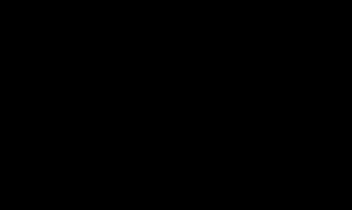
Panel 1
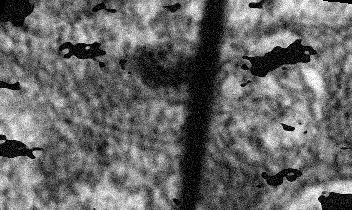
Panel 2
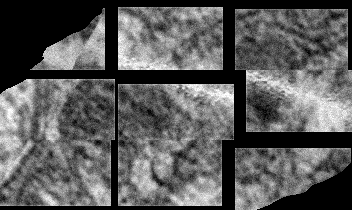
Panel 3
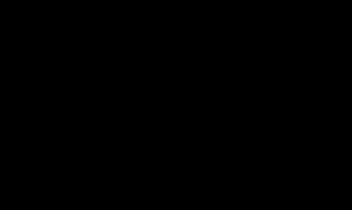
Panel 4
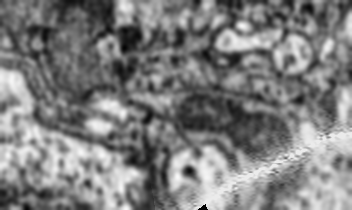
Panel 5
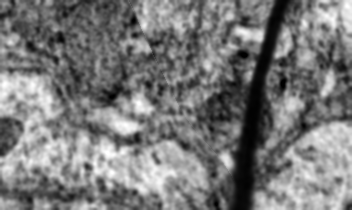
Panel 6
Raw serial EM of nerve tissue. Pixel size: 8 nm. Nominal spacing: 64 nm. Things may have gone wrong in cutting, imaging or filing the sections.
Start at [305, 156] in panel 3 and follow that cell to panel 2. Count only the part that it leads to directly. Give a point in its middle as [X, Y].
[151, 7]

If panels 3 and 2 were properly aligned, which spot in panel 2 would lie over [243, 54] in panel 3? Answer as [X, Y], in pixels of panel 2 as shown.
[126, 97]

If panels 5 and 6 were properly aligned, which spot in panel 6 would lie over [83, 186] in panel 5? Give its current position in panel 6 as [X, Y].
[116, 189]

